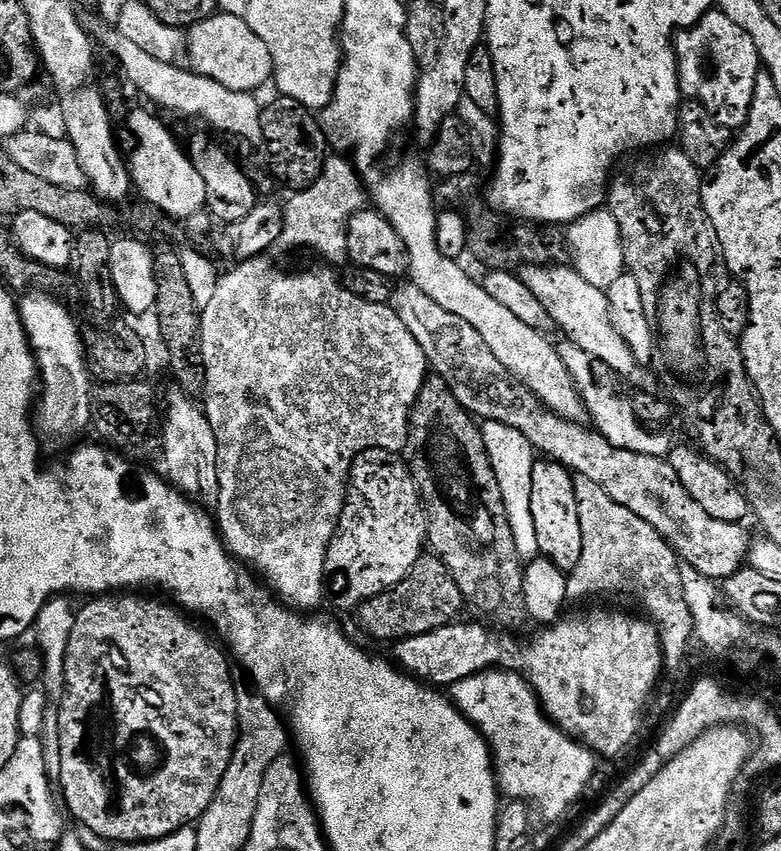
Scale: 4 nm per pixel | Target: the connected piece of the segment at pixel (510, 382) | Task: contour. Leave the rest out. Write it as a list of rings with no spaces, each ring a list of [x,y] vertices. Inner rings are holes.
[[[411,280],[401,281],[400,286],[395,285],[389,300],[389,307],[394,310],[398,318],[405,323],[414,340],[426,354],[429,369],[440,375],[449,384],[452,393],[460,405],[471,413],[474,418],[481,421],[496,421],[497,423],[510,426],[524,434],[524,437],[532,444],[535,451],[548,457],[556,463],[563,465],[568,471],[584,476],[596,482],[606,490],[606,494],[619,505],[626,506],[644,522],[654,526],[665,541],[677,552],[677,555],[689,566],[694,567],[704,577],[717,582],[723,582],[728,577],[739,571],[744,564],[752,543],[752,536],[749,536],[745,525],[741,523],[721,522],[713,518],[703,510],[702,506],[695,502],[694,498],[687,493],[685,486],[678,479],[678,474],[671,463],[665,457],[648,454],[637,454],[633,451],[616,448],[607,439],[591,427],[584,428],[584,424],[566,419],[556,412],[548,410],[540,399],[528,387],[525,386],[516,376],[506,370],[506,366],[498,361],[498,358],[491,353],[490,346],[483,341],[482,334],[470,325],[470,322],[463,321],[458,314],[452,314],[439,306],[432,298],[426,296],[422,290]]]

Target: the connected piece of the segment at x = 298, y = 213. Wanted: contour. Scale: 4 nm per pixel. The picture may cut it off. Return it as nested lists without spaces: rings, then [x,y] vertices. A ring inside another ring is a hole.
[[[340,154],[329,155],[319,178],[309,188],[293,191],[288,204],[283,205],[284,229],[279,243],[288,248],[313,248],[332,264],[345,263],[348,221],[366,204],[366,188],[360,185],[359,175],[351,159]]]

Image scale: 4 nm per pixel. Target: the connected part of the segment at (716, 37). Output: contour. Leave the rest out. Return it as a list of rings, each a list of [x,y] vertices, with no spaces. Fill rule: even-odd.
[[[707,12],[693,28],[686,28],[674,37],[676,69],[680,91],[688,100],[696,100],[730,130],[743,128],[754,98],[754,86],[762,71],[760,55],[750,42],[750,34],[742,26],[734,26],[726,14]]]

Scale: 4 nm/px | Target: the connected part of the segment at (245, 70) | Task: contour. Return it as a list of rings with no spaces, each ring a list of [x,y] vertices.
[[[217,14],[206,18],[201,24],[195,24],[193,28],[187,29],[186,32],[186,58],[190,63],[190,68],[198,75],[213,79],[214,82],[220,82],[222,86],[229,87],[230,90],[244,91],[255,93],[256,88],[260,88],[264,83],[273,79],[272,59],[270,52],[266,50],[266,42],[242,22],[242,18],[234,18],[227,14]]]

